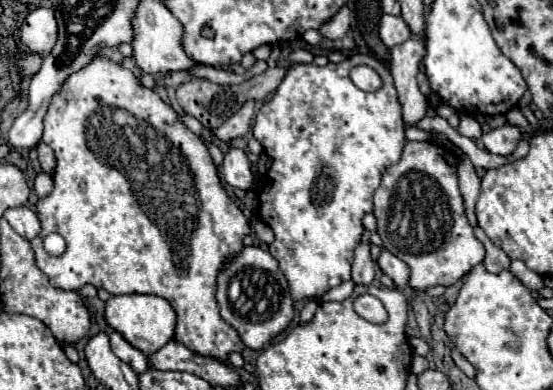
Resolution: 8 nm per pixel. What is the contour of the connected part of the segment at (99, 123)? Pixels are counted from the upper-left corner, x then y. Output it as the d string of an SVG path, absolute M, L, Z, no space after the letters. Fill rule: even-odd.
M93 59L87 67L83 67L81 71L69 75L69 79L63 83L61 91L51 99L49 111L45 115L45 131L41 141L45 141L53 151L55 151L55 159L57 159L57 167L53 171L53 191L47 197L41 197L37 201L37 217L41 221L41 233L31 241L31 247L35 251L35 261L37 267L49 277L49 281L65 291L79 291L83 285L93 285L97 289L105 289L113 295L123 295L123 293L143 293L143 295L159 295L163 299L167 299L171 303L171 307L177 313L177 325L175 325L175 339L179 343L183 343L187 349L191 349L197 355L203 357L213 357L217 361L227 363L229 353L237 351L243 353L245 345L241 343L237 331L233 331L233 327L229 327L219 311L217 311L217 301L215 301L215 277L219 273L219 267L223 265L223 257L241 251L243 247L243 237L249 235L249 221L245 219L245 215L241 213L241 209L235 205L235 201L225 193L225 189L221 187L221 181L217 177L217 169L213 165L213 159L207 151L207 147L203 145L203 141L191 133L181 121L179 115L173 111L171 105L167 105L165 101L159 99L159 95L153 89L141 87L137 77L113 63L111 59ZM51 233L59 233L65 237L67 249L63 255L59 257L51 257L49 253L45 253L43 249L43 239Z

